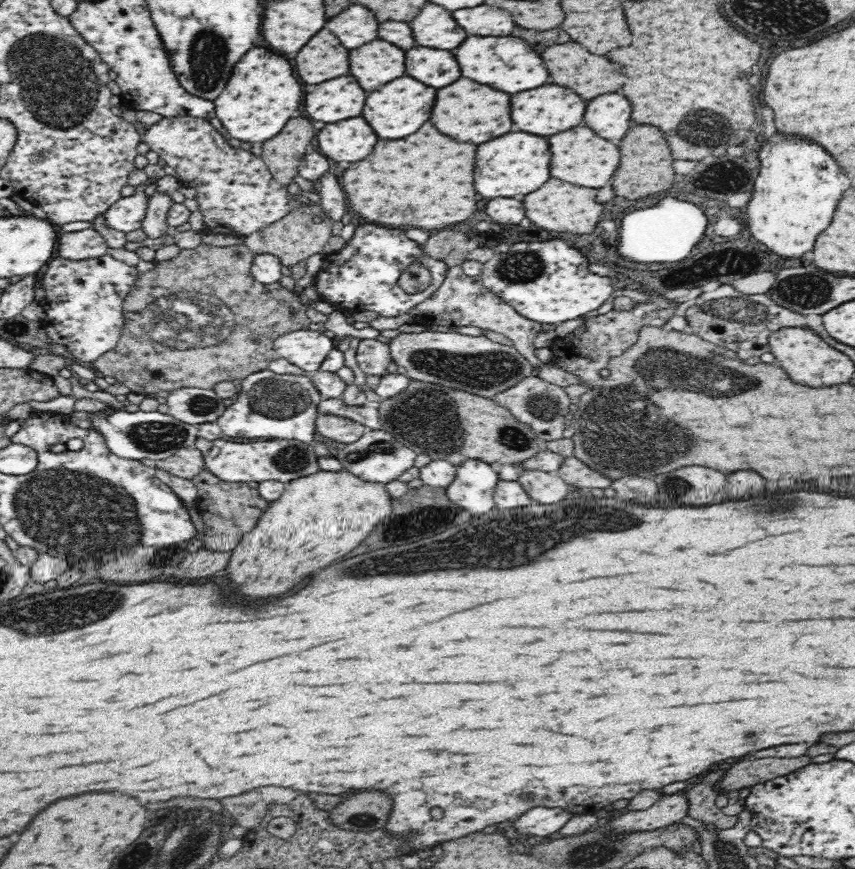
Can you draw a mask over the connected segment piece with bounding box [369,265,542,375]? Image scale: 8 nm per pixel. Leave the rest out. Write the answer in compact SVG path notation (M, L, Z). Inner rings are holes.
M461 265L449 267L446 278L440 285L440 288L436 292L433 292L430 298L414 306L407 314L394 318L379 316L376 320L369 322L369 326L380 331L396 330L402 324L411 322L424 324L425 327L436 324L436 326L449 326L451 328L476 326L476 328L481 328L482 330L494 330L494 332L504 334L504 336L512 340L513 346L532 364L532 375L537 375L534 368L542 365L542 361L534 354L536 347L533 345L534 338L542 330L541 324L520 316L516 310L512 310L506 301L503 301L496 294L491 293L482 284L479 275L468 276L464 274Z

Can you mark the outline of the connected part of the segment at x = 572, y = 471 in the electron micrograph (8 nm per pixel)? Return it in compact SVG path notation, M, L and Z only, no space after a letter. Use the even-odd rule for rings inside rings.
M574 454L565 458L555 474L566 481L566 484L572 484L579 488L608 488L614 482L610 477L594 470L585 462L578 460Z

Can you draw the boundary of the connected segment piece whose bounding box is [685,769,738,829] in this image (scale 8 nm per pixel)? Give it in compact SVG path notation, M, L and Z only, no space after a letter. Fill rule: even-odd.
M727 769L710 772L704 776L700 784L692 785L685 792L688 796L688 816L702 820L705 823L715 824L719 829L728 829L738 822L737 816L726 815L721 808L716 806L716 798L720 791L717 786Z

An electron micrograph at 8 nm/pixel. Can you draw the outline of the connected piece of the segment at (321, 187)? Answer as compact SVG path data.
M332 172L320 176L313 182L315 192L320 197L321 208L333 221L341 220L346 212L346 196L338 178Z

